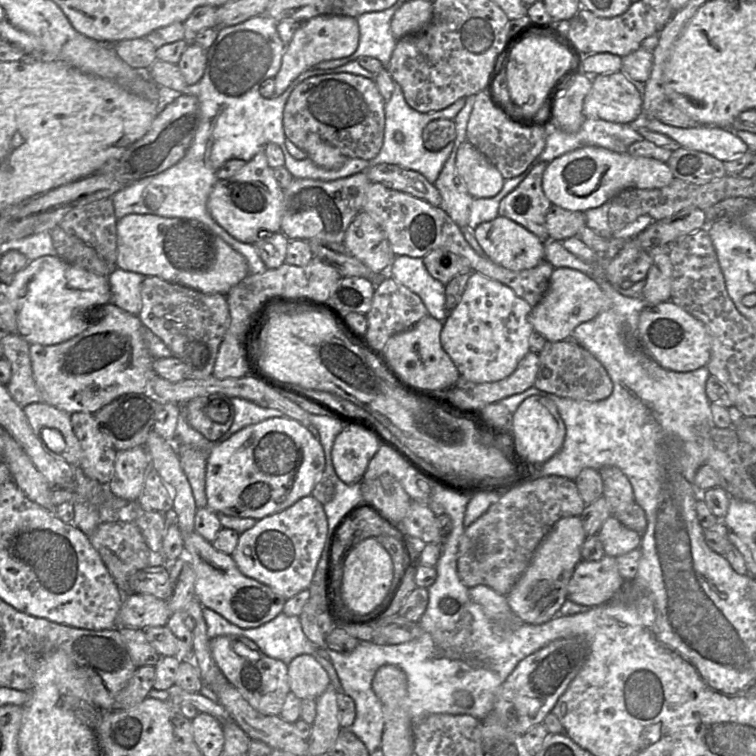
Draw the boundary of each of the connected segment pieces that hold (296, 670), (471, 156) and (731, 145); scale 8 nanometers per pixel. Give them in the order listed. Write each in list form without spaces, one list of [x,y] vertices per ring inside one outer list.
[[[311,655],[295,657],[287,669],[290,691],[301,700],[315,700],[330,686],[327,672]]]
[[[468,141],[458,148],[456,168],[474,199],[494,197],[503,188],[505,179],[499,170]]]
[[[642,112],[633,122],[672,138],[682,148],[705,152],[722,162],[737,159],[749,150],[747,144],[729,128],[703,125],[674,127],[656,119],[647,120]]]

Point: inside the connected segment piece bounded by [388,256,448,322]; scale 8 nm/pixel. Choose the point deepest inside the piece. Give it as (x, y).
(410, 272)

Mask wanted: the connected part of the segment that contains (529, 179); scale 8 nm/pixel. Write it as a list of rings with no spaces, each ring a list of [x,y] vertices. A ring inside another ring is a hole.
[[[548,163],[538,164],[499,205],[498,215],[520,224],[542,242],[550,241],[546,215],[552,205],[542,190],[542,177]]]

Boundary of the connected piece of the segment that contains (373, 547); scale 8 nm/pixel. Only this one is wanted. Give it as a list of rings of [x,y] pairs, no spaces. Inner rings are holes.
[[[375,537],[360,541],[348,554],[342,576],[341,600],[349,613],[363,616],[377,610],[385,600],[394,579],[391,556]]]

